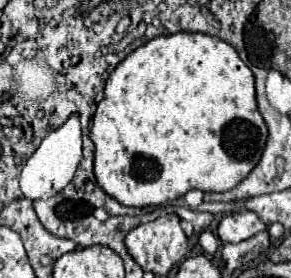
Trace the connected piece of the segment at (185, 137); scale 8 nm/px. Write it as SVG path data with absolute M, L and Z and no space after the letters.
M179 32L157 36L117 64L105 84L105 96L93 114L89 138L95 144L95 180L123 206L159 206L185 196L189 190L227 192L259 162L267 124L253 100L255 76L237 50L211 34Z

